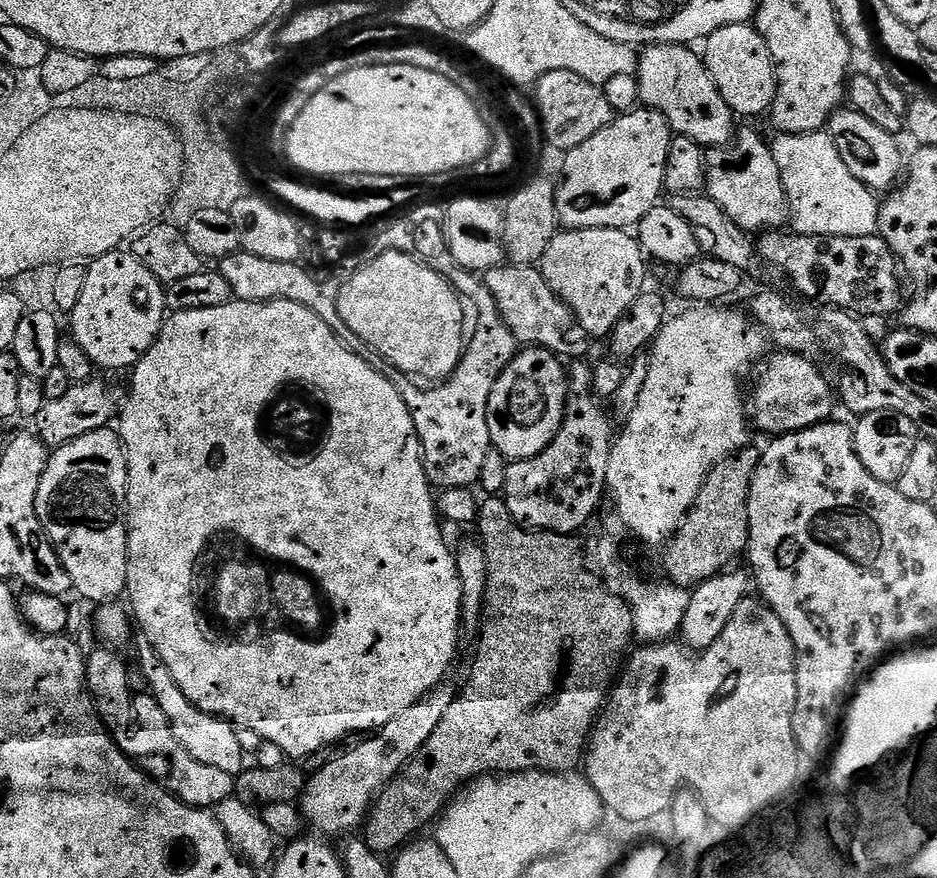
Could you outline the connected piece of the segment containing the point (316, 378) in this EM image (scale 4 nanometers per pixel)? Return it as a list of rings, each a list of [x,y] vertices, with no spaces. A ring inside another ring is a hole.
[[[233,299],[231,304],[206,310],[182,310],[171,313],[165,319],[154,346],[150,346],[147,354],[131,369],[132,389],[118,416],[120,439],[128,453],[126,596],[132,599],[131,615],[135,623],[136,620],[140,623],[143,637],[158,650],[158,656],[166,662],[170,674],[174,674],[178,690],[182,690],[182,694],[186,694],[186,698],[190,698],[198,710],[255,730],[263,740],[274,742],[274,746],[282,746],[288,758],[312,756],[351,732],[368,734],[379,730],[386,722],[398,718],[402,710],[410,710],[410,706],[445,683],[447,676],[444,675],[456,660],[456,647],[462,637],[462,586],[456,558],[440,529],[442,520],[436,510],[434,489],[428,483],[424,469],[424,452],[420,448],[418,430],[414,430],[414,418],[410,418],[410,409],[406,402],[402,402],[402,394],[398,394],[391,379],[387,375],[384,377],[384,374],[381,369],[373,368],[358,358],[358,354],[349,350],[334,334],[334,330],[330,330],[330,326],[318,318],[318,314],[298,302],[246,302]],[[219,532],[233,532],[250,547],[257,548],[261,557],[269,556],[272,560],[281,560],[281,565],[309,571],[318,582],[323,582],[328,601],[334,604],[336,612],[340,612],[340,624],[336,624],[332,640],[324,640],[324,644],[300,644],[300,640],[290,638],[288,630],[282,631],[281,636],[264,636],[249,644],[219,636],[204,621],[196,605],[196,559],[200,556],[200,544],[214,539]]]

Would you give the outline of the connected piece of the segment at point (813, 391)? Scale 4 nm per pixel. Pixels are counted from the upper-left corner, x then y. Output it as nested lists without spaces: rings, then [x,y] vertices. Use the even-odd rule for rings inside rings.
[[[776,350],[763,361],[760,377],[752,388],[750,420],[755,427],[757,424],[762,431],[769,432],[769,437],[785,436],[833,419],[832,388],[808,360],[811,359],[799,352]]]

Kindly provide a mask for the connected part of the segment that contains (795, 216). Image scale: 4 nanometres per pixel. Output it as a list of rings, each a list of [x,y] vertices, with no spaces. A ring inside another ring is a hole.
[[[827,131],[777,135],[770,147],[782,174],[790,224],[802,236],[874,236],[880,226],[877,193],[867,188],[842,162],[838,146]],[[877,196],[877,200],[876,200]]]

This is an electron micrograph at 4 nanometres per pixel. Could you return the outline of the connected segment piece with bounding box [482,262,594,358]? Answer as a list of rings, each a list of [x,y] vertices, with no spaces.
[[[505,262],[500,267],[483,273],[482,279],[506,326],[516,336],[517,345],[544,348],[561,358],[587,357],[584,355],[591,350],[593,337],[582,330],[582,326],[576,321],[576,315],[568,309],[566,302],[562,302],[562,298],[558,298],[558,294],[550,290],[539,267]]]

